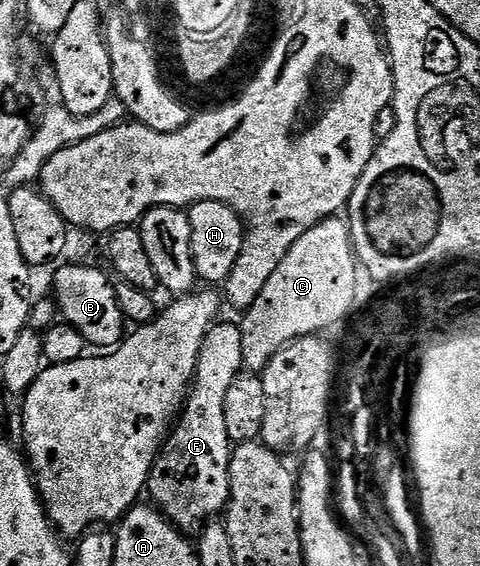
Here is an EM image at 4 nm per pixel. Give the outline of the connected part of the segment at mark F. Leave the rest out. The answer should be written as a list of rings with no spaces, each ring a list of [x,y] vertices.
[[[219,322],[210,328],[203,346],[199,350],[197,372],[193,375],[193,383],[185,401],[185,407],[179,413],[175,427],[170,431],[163,447],[157,454],[157,461],[149,471],[147,496],[156,505],[162,516],[178,529],[196,529],[216,514],[224,513],[229,502],[229,457],[231,443],[227,434],[226,419],[224,417],[224,402],[228,387],[245,368],[243,356],[243,338],[241,329],[236,323],[224,324]]]

